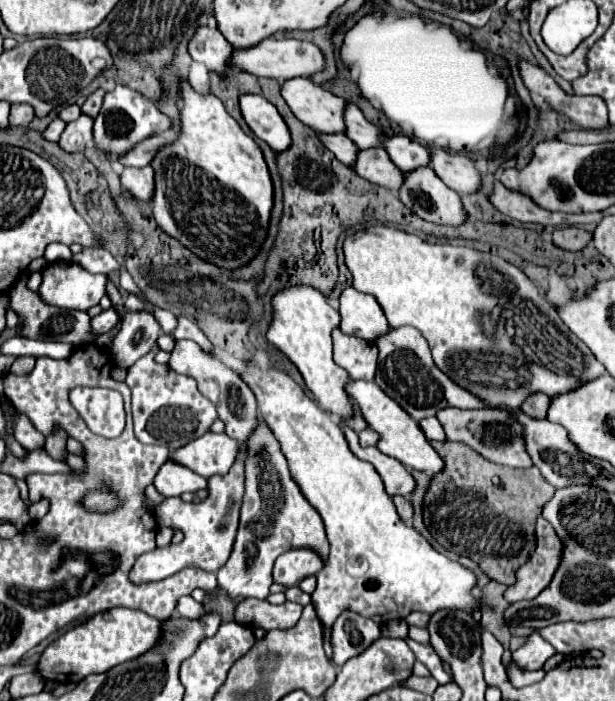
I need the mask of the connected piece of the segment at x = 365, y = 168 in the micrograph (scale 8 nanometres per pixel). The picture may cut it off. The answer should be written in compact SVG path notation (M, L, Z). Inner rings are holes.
M381 146L357 152L355 164L351 168L361 178L389 190L399 190L399 186L403 184L403 172L391 162L391 158Z

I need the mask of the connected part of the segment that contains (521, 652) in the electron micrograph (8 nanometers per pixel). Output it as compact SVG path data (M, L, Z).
M535 630L527 638L527 642L513 652L513 658L523 668L539 670L539 668L543 668L543 664L547 662L547 658L551 658L553 654L555 654L555 648Z

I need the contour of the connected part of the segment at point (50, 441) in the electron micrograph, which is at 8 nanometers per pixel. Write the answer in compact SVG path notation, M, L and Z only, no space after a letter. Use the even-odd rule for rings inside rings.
M57 430L55 434L47 436L47 442L45 442L45 450L57 458L57 460L63 460L65 456L65 440L67 440L67 434L63 430Z

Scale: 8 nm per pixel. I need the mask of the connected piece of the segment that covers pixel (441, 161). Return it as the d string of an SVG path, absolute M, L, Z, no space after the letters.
M431 148L431 168L435 174L455 192L471 194L479 188L481 176L475 170L471 158L463 154L453 154L445 148Z

